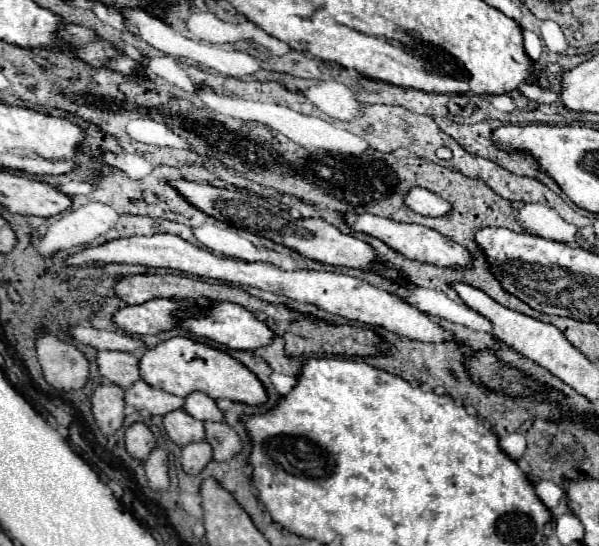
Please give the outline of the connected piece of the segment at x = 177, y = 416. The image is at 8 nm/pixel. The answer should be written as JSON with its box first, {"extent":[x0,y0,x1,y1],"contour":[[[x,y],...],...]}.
{"extent":[163,410,205,446],"contour":[[[173,410],[173,412],[165,414],[163,416],[163,428],[165,428],[167,436],[179,446],[185,446],[189,442],[205,440],[203,422],[191,418],[183,410]]]}

